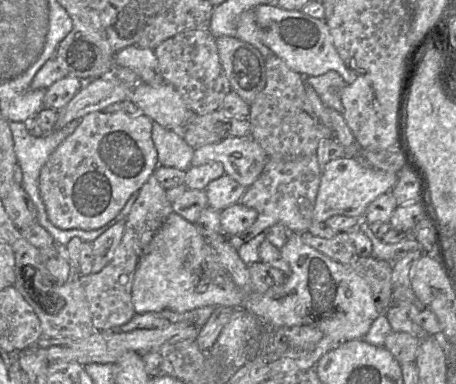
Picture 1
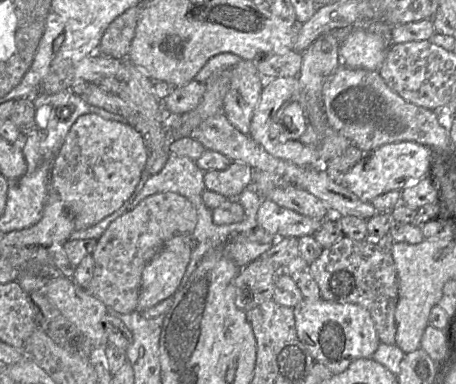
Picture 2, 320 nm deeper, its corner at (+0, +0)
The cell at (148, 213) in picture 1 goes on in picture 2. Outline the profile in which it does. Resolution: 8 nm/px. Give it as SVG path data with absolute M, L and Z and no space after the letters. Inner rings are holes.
M158 192L152 194L137 205L117 217L98 239L92 253L94 272L89 284L83 288L87 293L101 300L107 308L127 314L136 309L142 272L148 262L157 254L167 240L179 234L191 234L197 223L197 213L191 202L175 192Z

